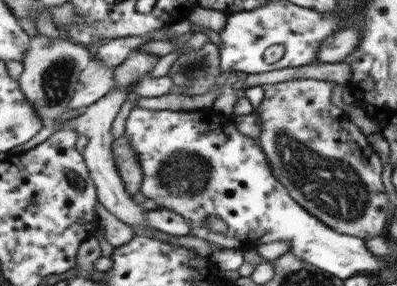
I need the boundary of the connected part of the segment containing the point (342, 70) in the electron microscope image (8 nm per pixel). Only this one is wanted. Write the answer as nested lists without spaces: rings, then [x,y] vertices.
[[[319,60],[299,67],[285,67],[281,70],[269,71],[264,73],[246,73],[244,86],[236,90],[238,97],[245,97],[245,90],[253,86],[264,86],[277,84],[295,79],[312,78],[315,80],[326,80],[340,84],[346,84],[351,76],[351,68],[341,63],[324,63]]]

